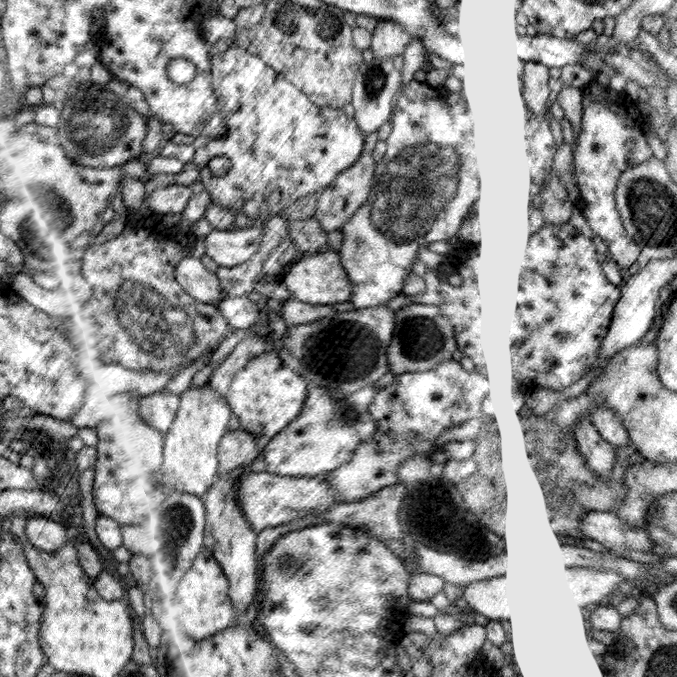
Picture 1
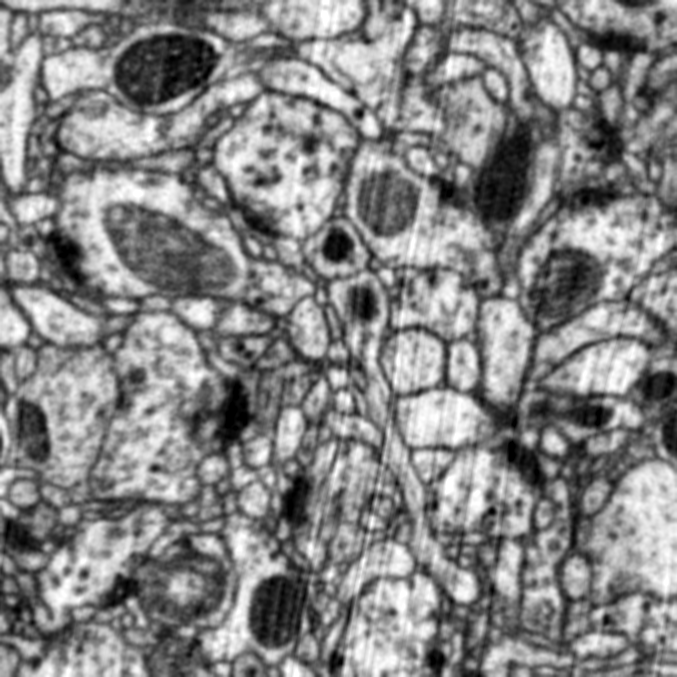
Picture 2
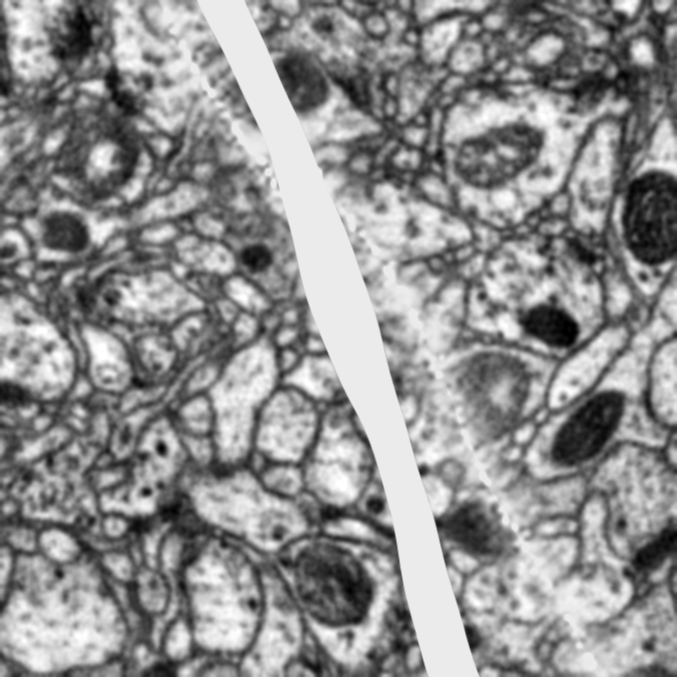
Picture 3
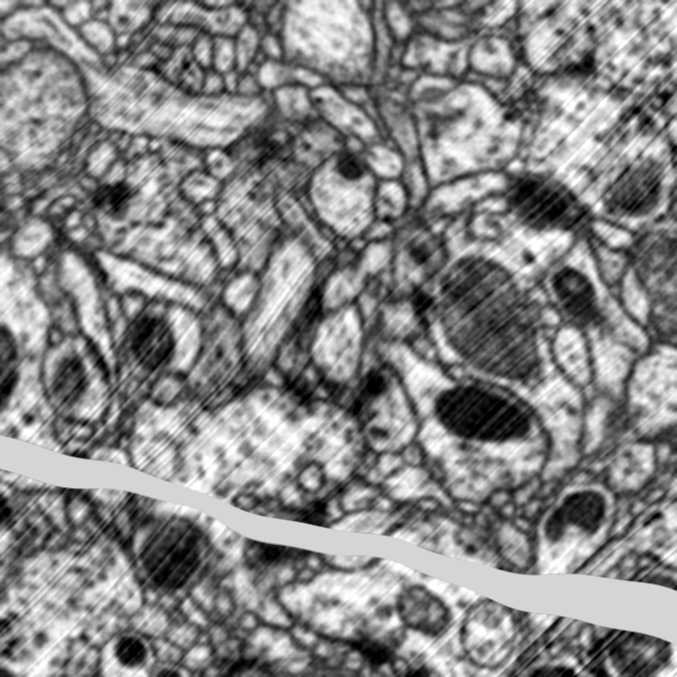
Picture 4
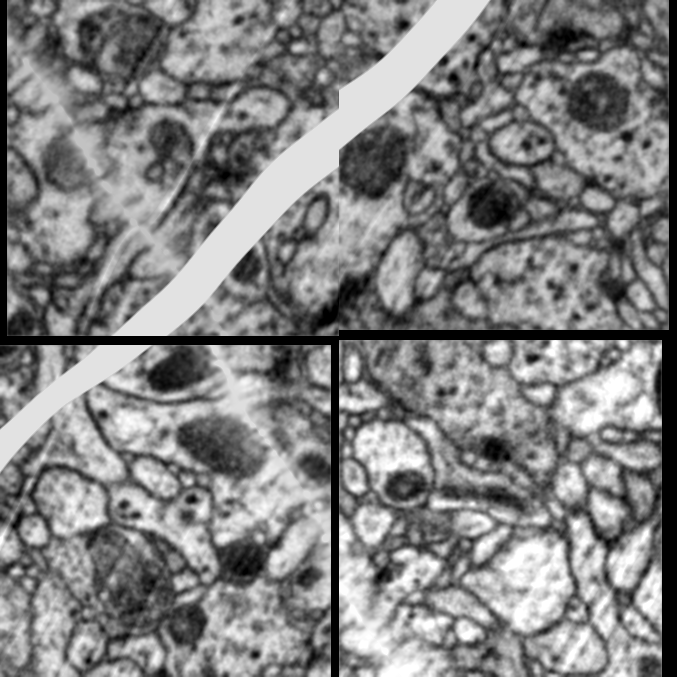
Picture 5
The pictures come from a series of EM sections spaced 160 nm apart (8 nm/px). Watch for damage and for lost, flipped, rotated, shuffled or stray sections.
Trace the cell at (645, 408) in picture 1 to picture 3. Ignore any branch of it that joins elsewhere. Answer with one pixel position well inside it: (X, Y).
(616, 413)

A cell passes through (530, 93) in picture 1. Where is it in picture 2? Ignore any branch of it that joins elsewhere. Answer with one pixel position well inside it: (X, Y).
(29, 208)

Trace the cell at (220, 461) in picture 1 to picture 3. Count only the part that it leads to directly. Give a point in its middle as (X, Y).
(286, 480)

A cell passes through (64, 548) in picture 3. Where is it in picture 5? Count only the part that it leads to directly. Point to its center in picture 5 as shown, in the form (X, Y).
(626, 563)

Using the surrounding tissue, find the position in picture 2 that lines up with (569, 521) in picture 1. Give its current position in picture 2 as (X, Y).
(494, 94)

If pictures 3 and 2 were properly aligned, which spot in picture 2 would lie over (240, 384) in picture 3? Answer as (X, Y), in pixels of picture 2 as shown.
(388, 416)

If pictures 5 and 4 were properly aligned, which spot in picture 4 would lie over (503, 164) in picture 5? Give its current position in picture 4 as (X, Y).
(105, 373)

